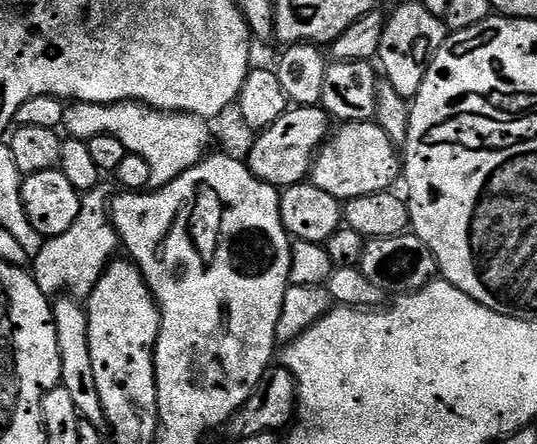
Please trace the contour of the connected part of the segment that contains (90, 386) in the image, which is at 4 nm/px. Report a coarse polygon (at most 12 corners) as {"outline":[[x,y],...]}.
{"outline":[[61,295],[52,304],[60,384],[80,418],[109,427],[94,362],[88,310]]}

